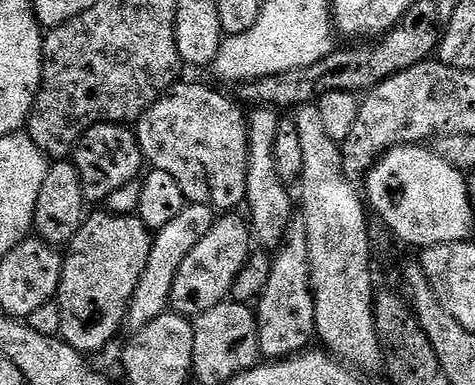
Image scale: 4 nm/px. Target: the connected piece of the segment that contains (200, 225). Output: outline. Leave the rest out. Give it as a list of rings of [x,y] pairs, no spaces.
[[[186,203],[178,215],[167,226],[155,232],[151,254],[147,258],[147,266],[139,278],[139,286],[135,286],[135,294],[129,303],[127,313],[127,328],[130,333],[137,333],[148,323],[155,321],[161,315],[170,311],[171,286],[175,286],[175,274],[179,274],[179,266],[187,259],[187,254],[203,242],[207,230],[211,230],[215,219],[214,209],[208,204]]]

